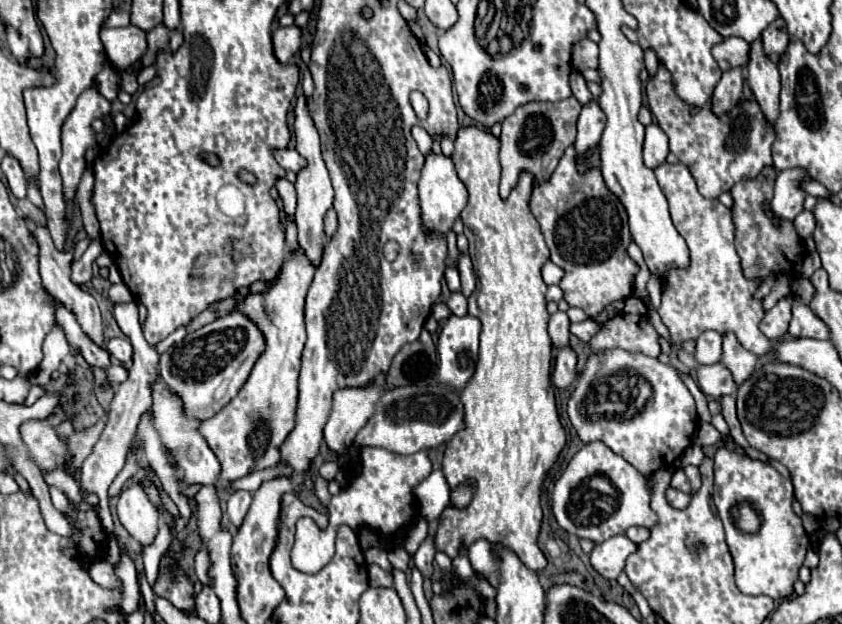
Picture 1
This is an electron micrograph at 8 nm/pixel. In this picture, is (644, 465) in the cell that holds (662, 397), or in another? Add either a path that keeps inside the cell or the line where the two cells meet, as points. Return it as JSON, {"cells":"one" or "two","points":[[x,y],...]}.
{"cells":"one","points":[[643,453]]}

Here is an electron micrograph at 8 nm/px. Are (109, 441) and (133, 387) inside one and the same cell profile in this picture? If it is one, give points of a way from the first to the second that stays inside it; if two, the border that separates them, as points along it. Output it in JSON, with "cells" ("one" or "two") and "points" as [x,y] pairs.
{"cells":"one","points":[[117,433]]}

